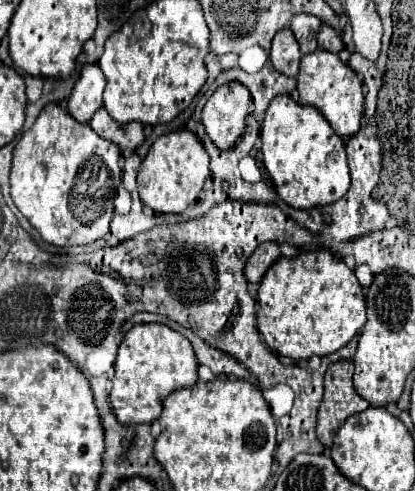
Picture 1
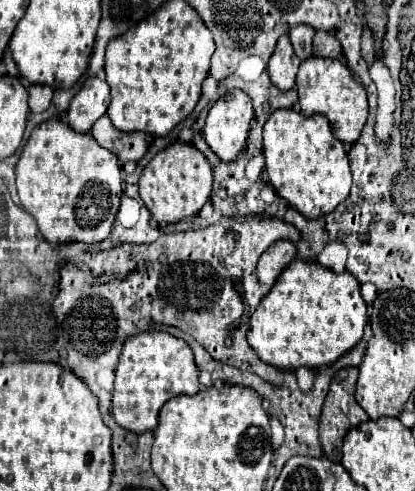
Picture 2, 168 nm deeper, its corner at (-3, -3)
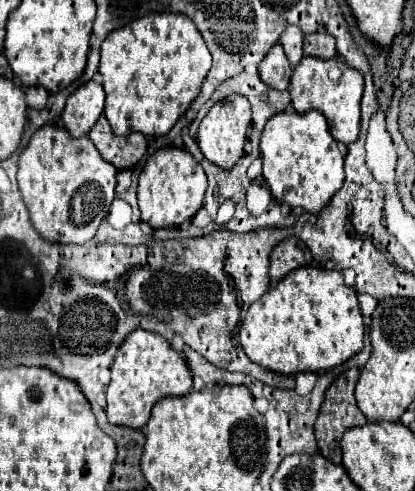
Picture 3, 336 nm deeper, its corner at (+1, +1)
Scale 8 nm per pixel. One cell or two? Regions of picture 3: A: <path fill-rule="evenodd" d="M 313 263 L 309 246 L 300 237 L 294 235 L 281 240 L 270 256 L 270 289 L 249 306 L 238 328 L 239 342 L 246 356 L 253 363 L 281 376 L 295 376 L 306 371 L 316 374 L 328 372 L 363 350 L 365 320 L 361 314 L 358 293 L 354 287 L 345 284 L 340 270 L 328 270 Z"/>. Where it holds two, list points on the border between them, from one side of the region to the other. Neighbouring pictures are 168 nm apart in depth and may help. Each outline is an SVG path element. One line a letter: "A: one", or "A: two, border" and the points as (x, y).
A: two, border (313, 264), (295, 268), (272, 284)

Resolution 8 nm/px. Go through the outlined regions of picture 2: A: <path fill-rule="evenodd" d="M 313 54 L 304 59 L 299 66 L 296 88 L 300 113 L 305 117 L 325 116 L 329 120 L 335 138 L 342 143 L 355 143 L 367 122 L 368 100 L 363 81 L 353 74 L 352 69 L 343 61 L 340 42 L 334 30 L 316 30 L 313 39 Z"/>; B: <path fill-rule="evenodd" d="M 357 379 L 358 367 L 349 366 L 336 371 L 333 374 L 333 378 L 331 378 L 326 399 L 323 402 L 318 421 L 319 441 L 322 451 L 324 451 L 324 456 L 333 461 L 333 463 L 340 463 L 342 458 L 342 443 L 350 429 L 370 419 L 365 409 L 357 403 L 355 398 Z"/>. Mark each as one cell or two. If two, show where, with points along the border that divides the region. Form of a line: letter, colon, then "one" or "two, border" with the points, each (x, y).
A: two, border (314, 56), (328, 57), (342, 58)
B: one

